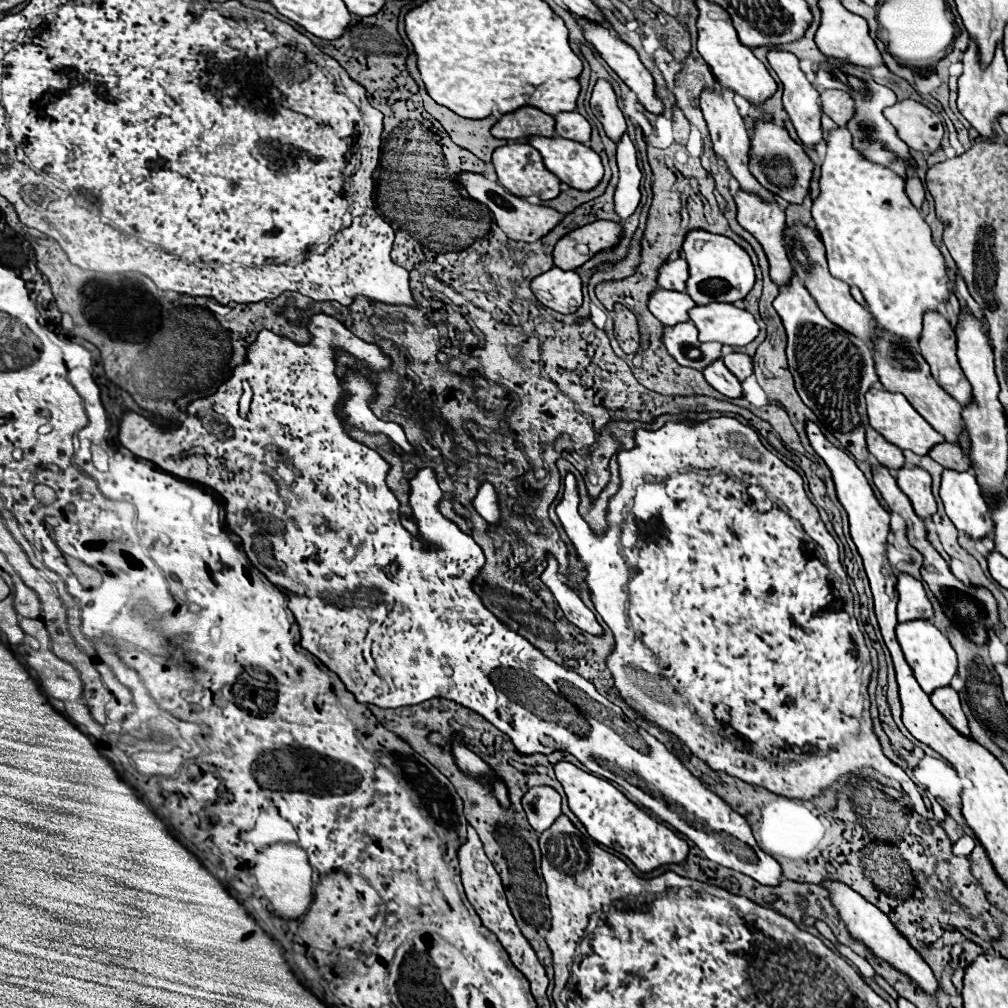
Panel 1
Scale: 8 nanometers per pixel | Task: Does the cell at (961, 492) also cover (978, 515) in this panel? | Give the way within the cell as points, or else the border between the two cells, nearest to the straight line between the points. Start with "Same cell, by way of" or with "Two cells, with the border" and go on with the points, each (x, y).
Same cell, by way of (966, 506)

